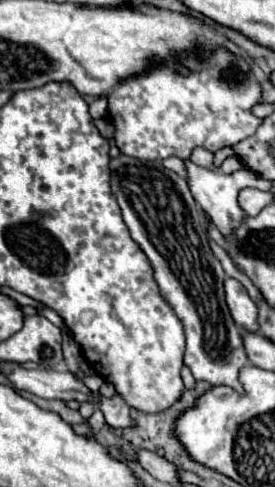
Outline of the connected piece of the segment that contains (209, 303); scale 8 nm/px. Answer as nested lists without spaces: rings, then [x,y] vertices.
[[[130,156],[110,160],[110,188],[122,210],[132,240],[152,264],[162,298],[180,318],[186,334],[184,364],[196,380],[212,386],[230,386],[244,394],[238,382],[240,370],[248,364],[242,330],[230,316],[224,300],[224,270],[208,246],[198,206],[184,178],[166,170],[162,162],[148,162]]]

